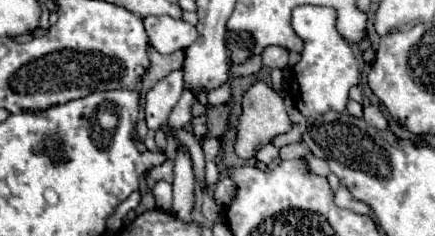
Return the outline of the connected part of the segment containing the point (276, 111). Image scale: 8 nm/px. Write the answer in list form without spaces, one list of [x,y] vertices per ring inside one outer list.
[[[259,81],[255,83],[243,97],[243,115],[239,119],[239,133],[237,133],[237,139],[235,139],[235,153],[241,157],[241,159],[255,159],[255,153],[271,143],[273,137],[281,135],[281,133],[287,133],[291,131],[291,119],[285,111],[285,105],[283,105],[283,97],[279,93],[275,93],[267,83]]]

